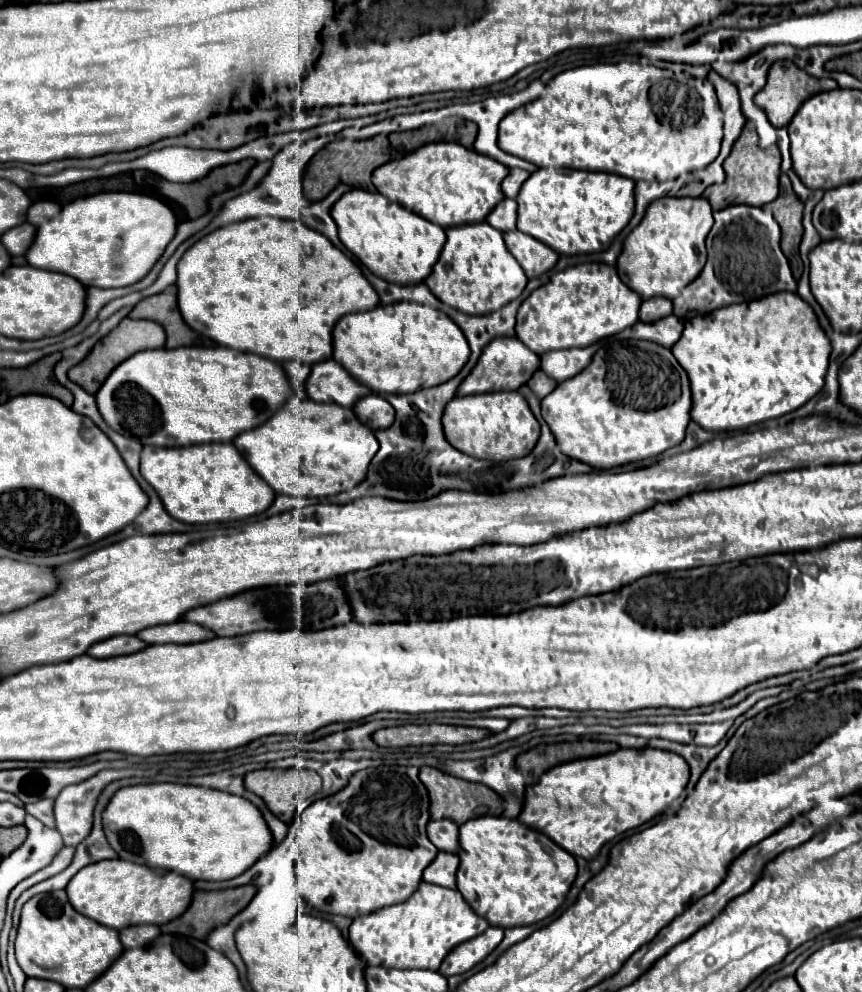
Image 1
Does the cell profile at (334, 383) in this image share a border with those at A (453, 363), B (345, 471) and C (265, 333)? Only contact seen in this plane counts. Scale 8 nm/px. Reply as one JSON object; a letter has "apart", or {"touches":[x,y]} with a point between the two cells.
{"A":{"touches":[351,374]},"B":{"touches":[330,402]},"C":{"touches":[321,360]}}

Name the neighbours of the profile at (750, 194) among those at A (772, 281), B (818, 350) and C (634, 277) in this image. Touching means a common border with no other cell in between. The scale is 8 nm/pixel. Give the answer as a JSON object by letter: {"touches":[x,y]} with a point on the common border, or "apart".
{"A":{"touches":[738,203]},"B":"apart","C":{"touches":[709,202]}}

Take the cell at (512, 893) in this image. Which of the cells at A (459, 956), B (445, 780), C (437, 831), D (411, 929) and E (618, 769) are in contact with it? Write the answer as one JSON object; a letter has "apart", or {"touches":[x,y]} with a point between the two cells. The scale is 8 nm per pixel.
{"A":{"touches":[498,927]},"B":{"touches":[480,816]},"C":{"touches":[458,840]},"D":{"touches":[471,907]},"E":{"touches":[547,837]}}

